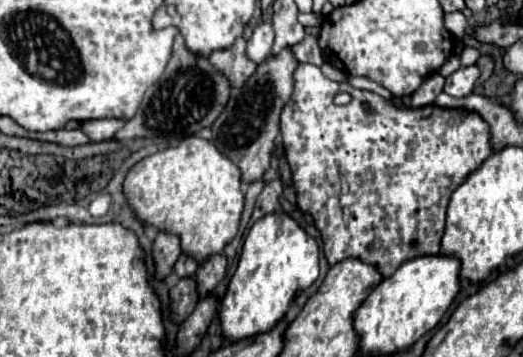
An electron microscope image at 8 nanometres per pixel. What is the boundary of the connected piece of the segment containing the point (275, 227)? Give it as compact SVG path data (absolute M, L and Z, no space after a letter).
M284 212L260 218L248 232L238 268L220 304L220 330L228 340L244 340L272 330L288 312L298 292L318 278L318 242Z

